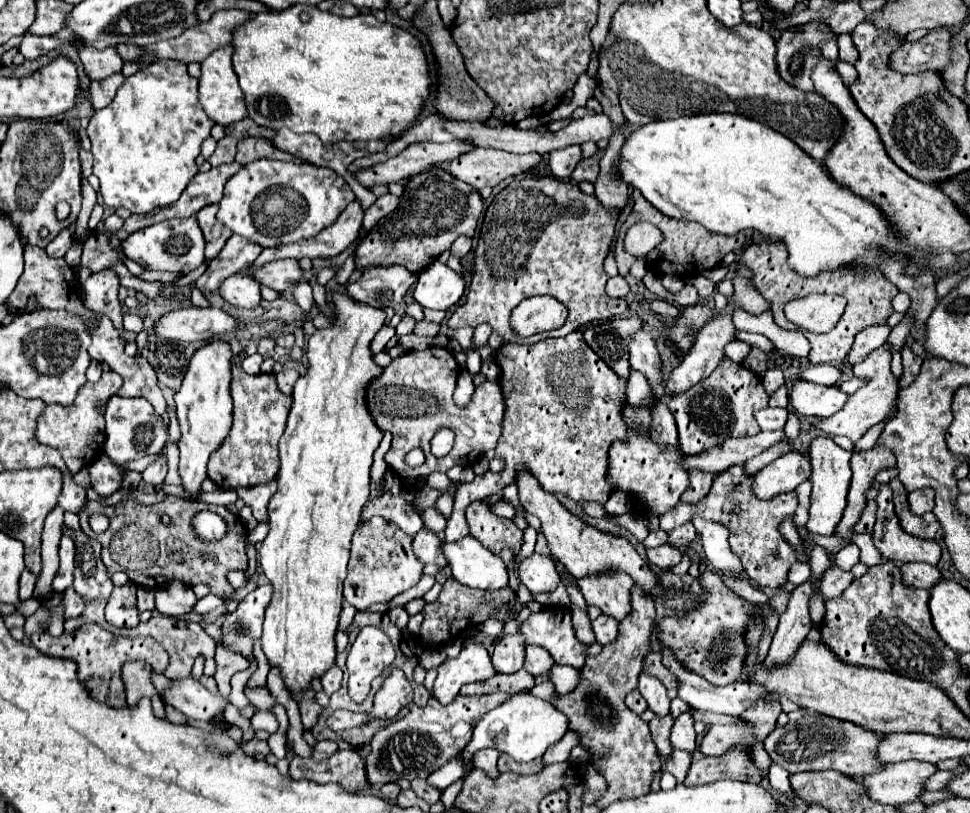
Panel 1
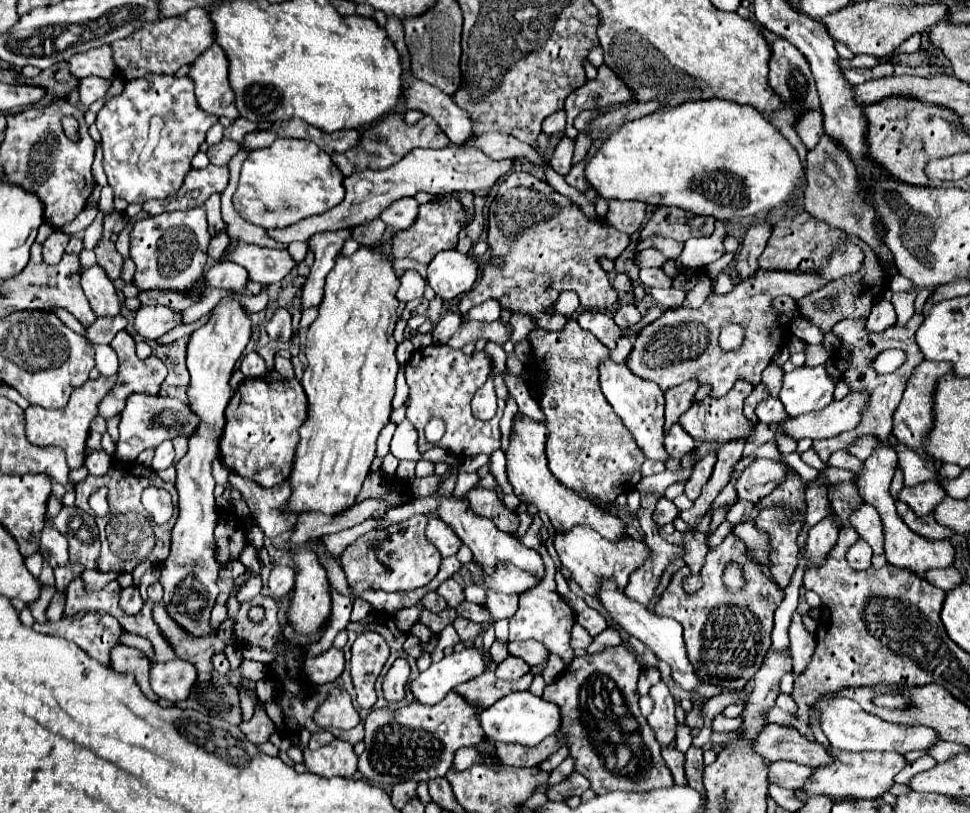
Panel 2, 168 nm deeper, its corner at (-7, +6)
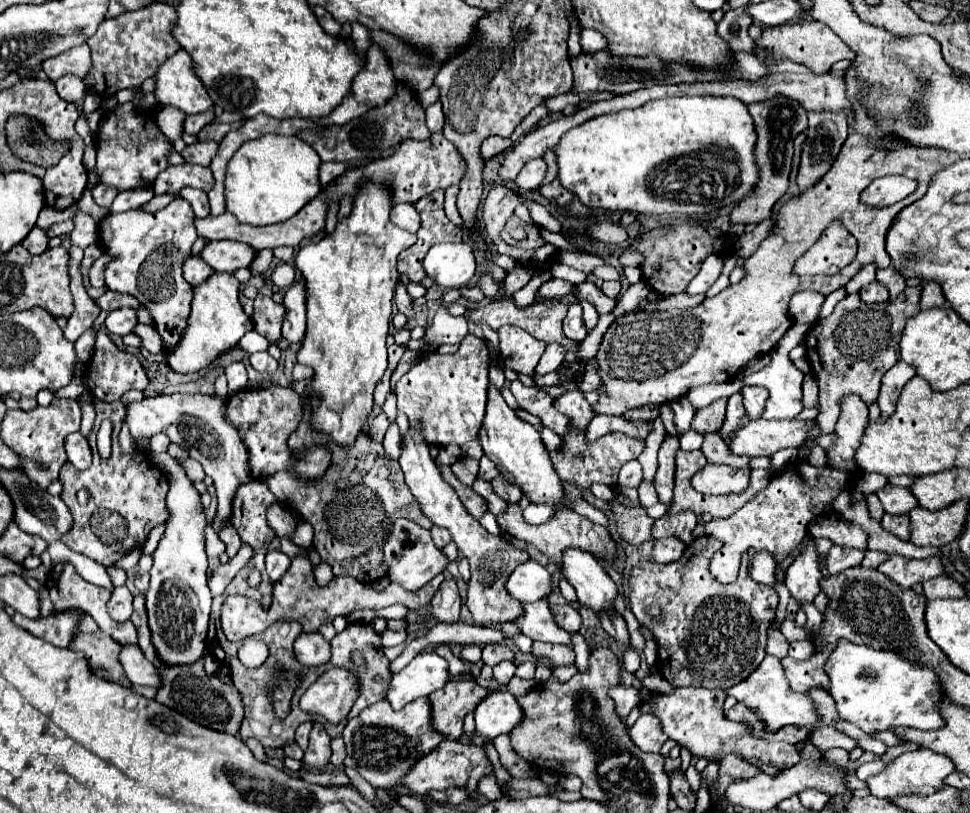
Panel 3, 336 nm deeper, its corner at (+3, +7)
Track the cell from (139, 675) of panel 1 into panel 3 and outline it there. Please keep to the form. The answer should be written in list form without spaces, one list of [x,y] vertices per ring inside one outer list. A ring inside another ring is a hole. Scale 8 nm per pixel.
[[[81,632],[77,634],[71,646],[71,650],[81,650],[85,654],[93,672],[101,674],[103,678],[111,678],[113,682],[119,682],[125,688],[131,688],[131,682],[129,678],[125,678],[123,666],[119,662],[121,648],[123,646],[119,642],[113,642],[113,638],[109,638],[103,632],[97,632],[97,634]]]

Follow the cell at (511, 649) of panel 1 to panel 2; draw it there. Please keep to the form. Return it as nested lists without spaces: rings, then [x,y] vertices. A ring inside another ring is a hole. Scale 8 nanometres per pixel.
[[[507,657],[501,665],[497,665],[495,675],[497,675],[499,679],[515,681],[515,679],[523,677],[527,671],[529,671],[529,665],[523,663],[523,659],[519,659],[519,657]]]

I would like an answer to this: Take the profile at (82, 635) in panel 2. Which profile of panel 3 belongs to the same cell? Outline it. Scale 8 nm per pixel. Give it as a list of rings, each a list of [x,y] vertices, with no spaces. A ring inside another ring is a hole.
[[[69,608],[65,612],[59,612],[57,616],[39,616],[39,618],[23,618],[23,614],[15,614],[13,622],[33,636],[39,636],[53,646],[65,648],[71,646],[75,634],[79,632],[79,622],[81,622],[81,610]]]

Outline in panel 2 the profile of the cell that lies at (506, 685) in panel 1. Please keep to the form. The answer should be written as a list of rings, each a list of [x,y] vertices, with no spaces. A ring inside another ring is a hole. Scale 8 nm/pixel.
[[[485,671],[483,675],[477,675],[475,679],[461,683],[459,687],[455,687],[455,691],[463,695],[463,699],[467,699],[477,709],[477,713],[481,713],[509,693],[527,691],[531,681],[533,681],[533,673],[527,673],[517,681],[503,681],[493,671]]]

